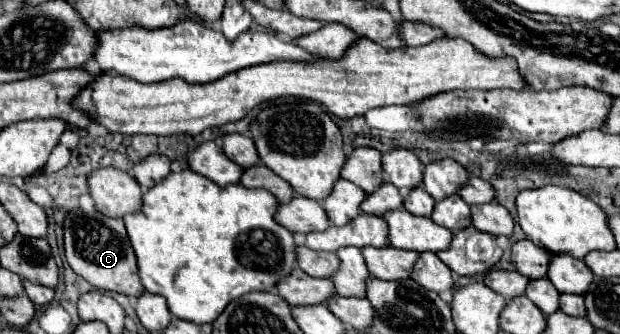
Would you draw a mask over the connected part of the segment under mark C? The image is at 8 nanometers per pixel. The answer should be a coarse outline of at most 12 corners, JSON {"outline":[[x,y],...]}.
{"outline":[[77,209],[65,259],[99,291],[145,291],[123,219]]}

